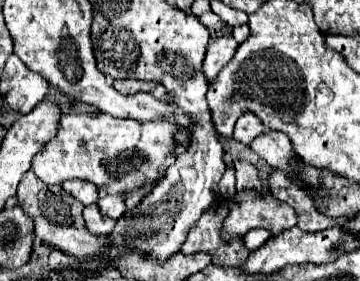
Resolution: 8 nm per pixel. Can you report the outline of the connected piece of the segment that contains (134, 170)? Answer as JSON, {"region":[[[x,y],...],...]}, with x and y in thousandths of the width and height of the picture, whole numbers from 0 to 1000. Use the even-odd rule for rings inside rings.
{"region":[[[183,406],[167,434],[167,470],[150,498],[139,498],[94,562],[89,562],[89,612],[122,655],[172,655],[189,633],[244,641],[267,662],[294,662],[306,690],[344,690],[444,641],[444,591],[456,569],[483,541],[489,512],[478,470],[489,448],[467,427],[444,434],[383,434],[383,427],[333,427],[300,406]]]}

